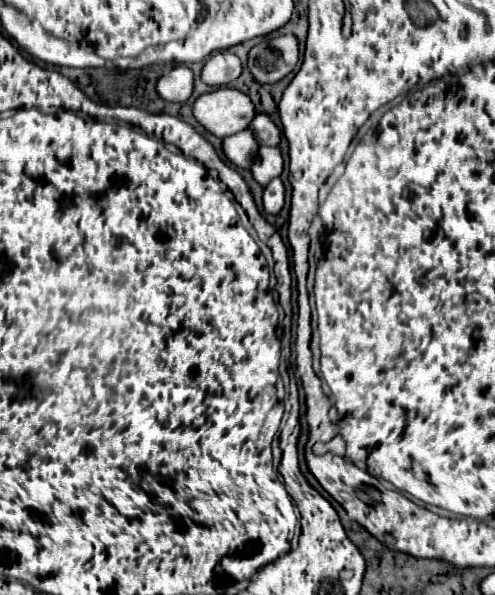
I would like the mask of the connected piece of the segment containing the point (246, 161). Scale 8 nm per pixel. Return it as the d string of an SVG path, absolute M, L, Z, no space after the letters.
M244 129L244 131L238 131L230 137L224 137L222 139L222 149L224 149L224 155L230 163L234 163L236 167L248 169L252 165L254 157L256 157L258 143L252 137L252 131Z

